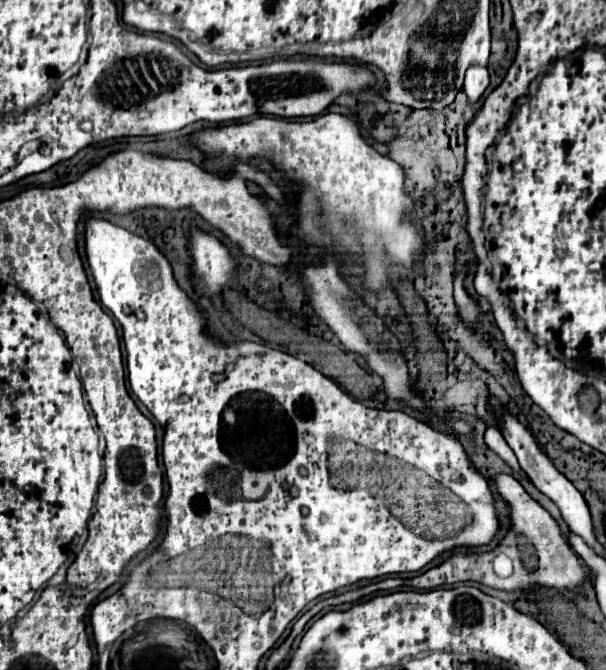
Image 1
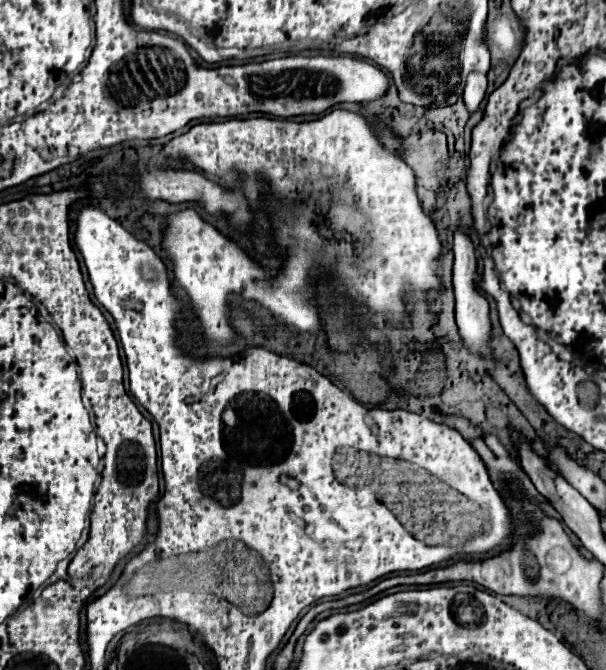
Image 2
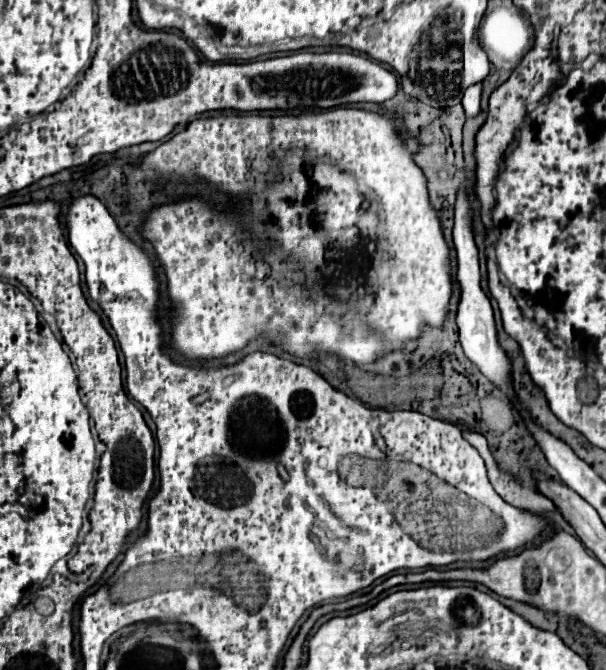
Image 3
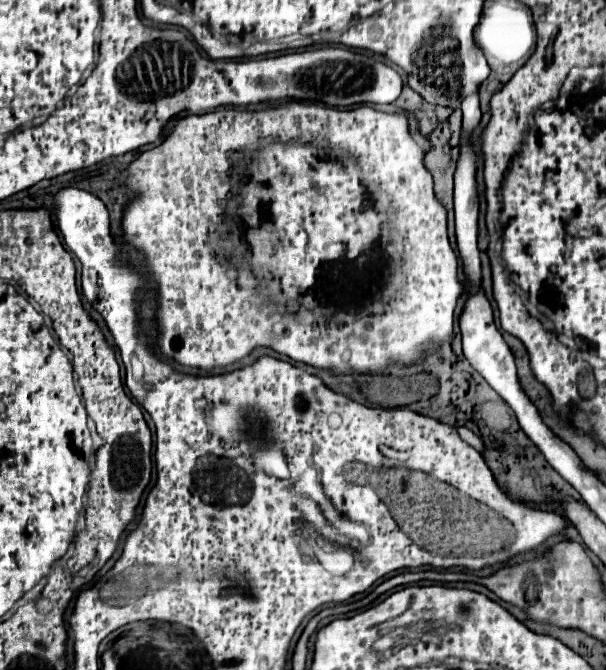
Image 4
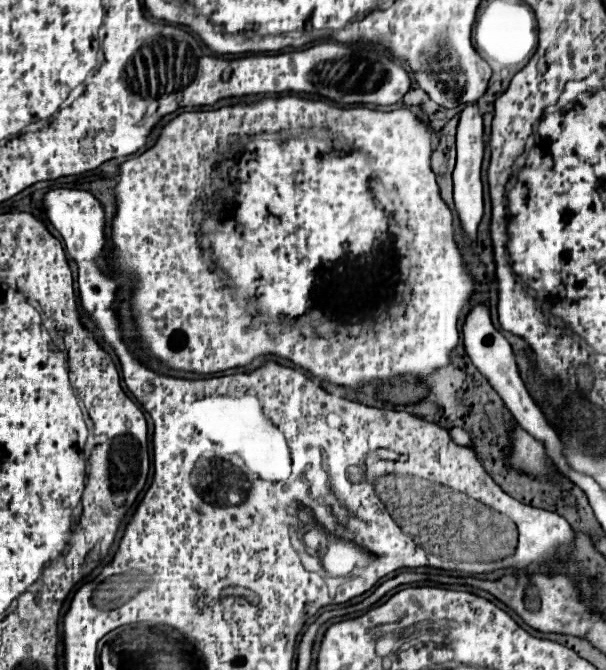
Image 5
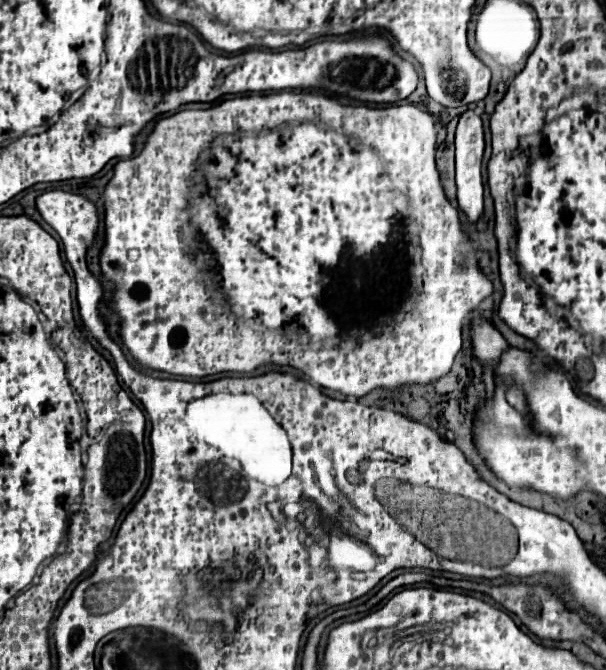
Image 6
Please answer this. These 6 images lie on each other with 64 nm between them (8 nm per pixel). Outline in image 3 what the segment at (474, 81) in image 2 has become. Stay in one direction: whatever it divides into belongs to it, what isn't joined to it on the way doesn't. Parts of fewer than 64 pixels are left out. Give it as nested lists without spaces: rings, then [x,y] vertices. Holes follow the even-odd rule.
[[[482,82],[472,84],[472,88],[468,88],[464,92],[462,106],[464,106],[464,112],[466,112],[468,118],[472,118],[472,116],[476,116],[480,112],[480,96],[482,96]]]

